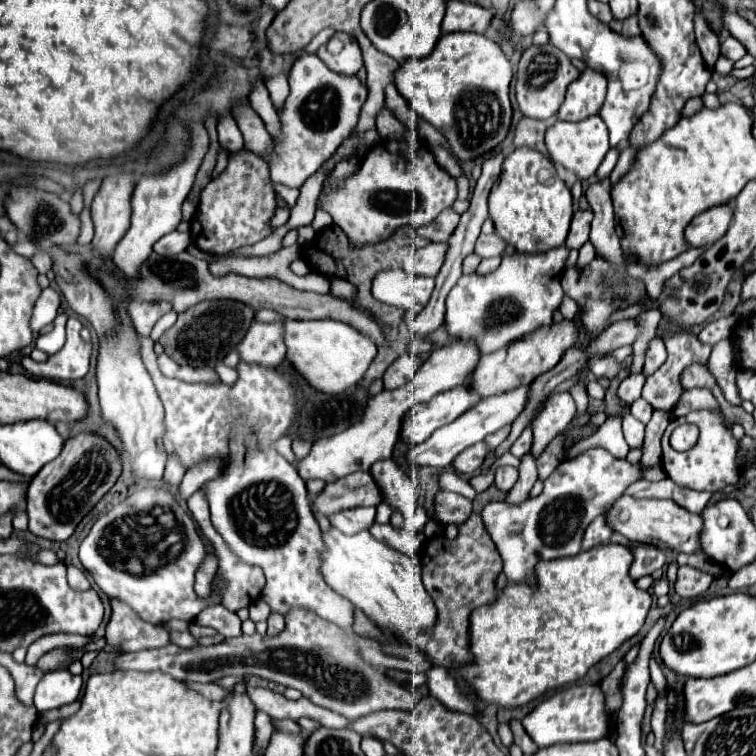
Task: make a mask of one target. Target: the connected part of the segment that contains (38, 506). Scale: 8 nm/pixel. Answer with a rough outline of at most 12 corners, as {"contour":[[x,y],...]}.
{"contour":[[97,433],[65,441],[27,491],[29,531],[65,541],[121,475]]}

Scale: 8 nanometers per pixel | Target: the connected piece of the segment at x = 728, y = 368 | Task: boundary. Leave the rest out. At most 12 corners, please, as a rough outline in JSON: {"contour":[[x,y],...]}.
{"contour":[[731,339],[713,345],[707,369],[731,405],[741,405],[735,387]]}

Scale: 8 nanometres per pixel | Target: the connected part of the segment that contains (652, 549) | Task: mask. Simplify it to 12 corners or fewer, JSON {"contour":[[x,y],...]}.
{"contour":[[637,545],[631,577],[651,575],[665,565],[663,549]]}

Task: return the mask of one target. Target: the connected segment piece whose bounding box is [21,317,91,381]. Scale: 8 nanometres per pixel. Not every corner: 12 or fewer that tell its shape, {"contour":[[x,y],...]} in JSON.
{"contour":[[69,317],[69,339],[45,363],[23,357],[27,373],[41,379],[73,381],[89,371],[91,343]]}

